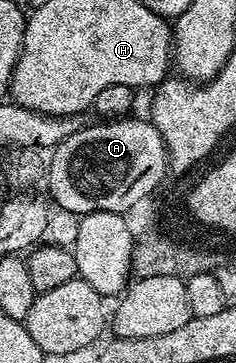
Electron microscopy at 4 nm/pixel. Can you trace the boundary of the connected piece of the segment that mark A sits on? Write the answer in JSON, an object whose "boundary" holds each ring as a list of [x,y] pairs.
{"boundary":[[[146,118],[113,119],[95,121],[95,124],[84,125],[73,137],[69,137],[61,146],[55,148],[52,168],[49,170],[47,186],[51,193],[54,206],[68,211],[74,217],[82,217],[89,213],[108,211],[124,213],[131,205],[141,198],[149,198],[156,194],[159,182],[169,175],[167,146],[161,133]]]}

